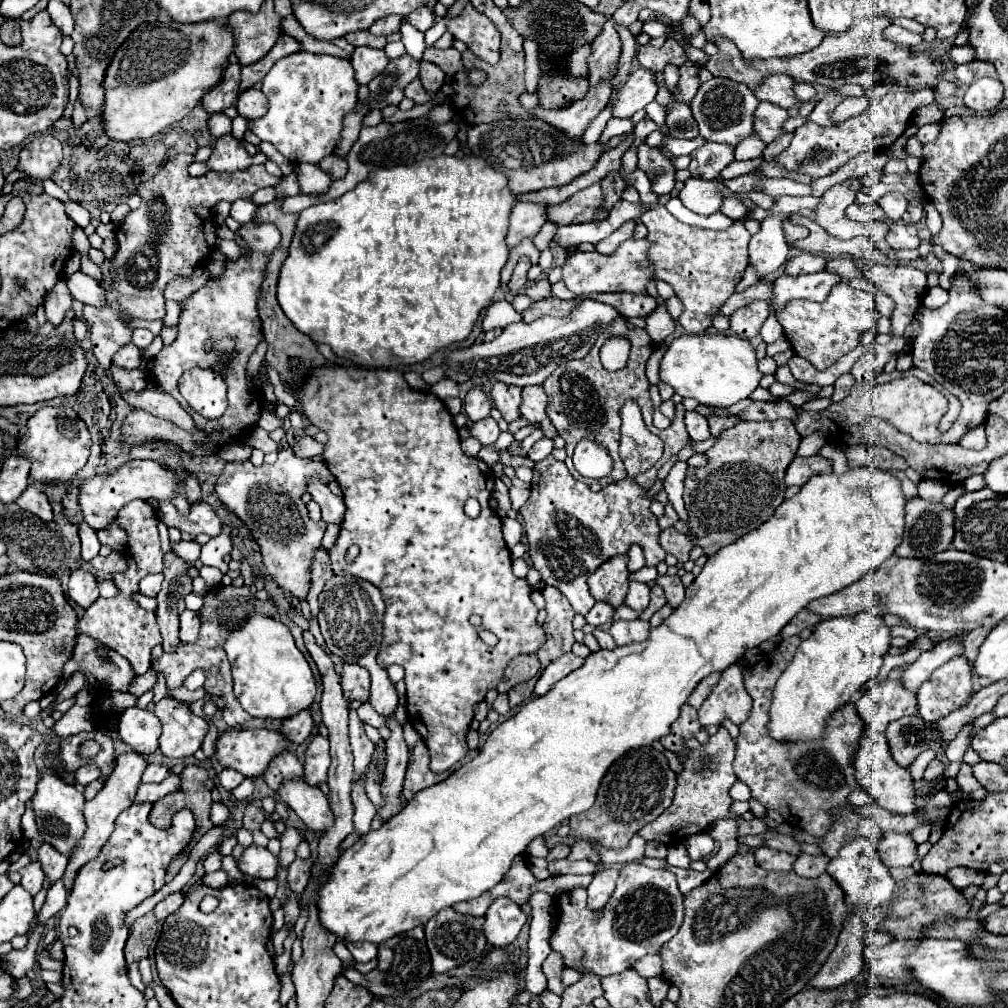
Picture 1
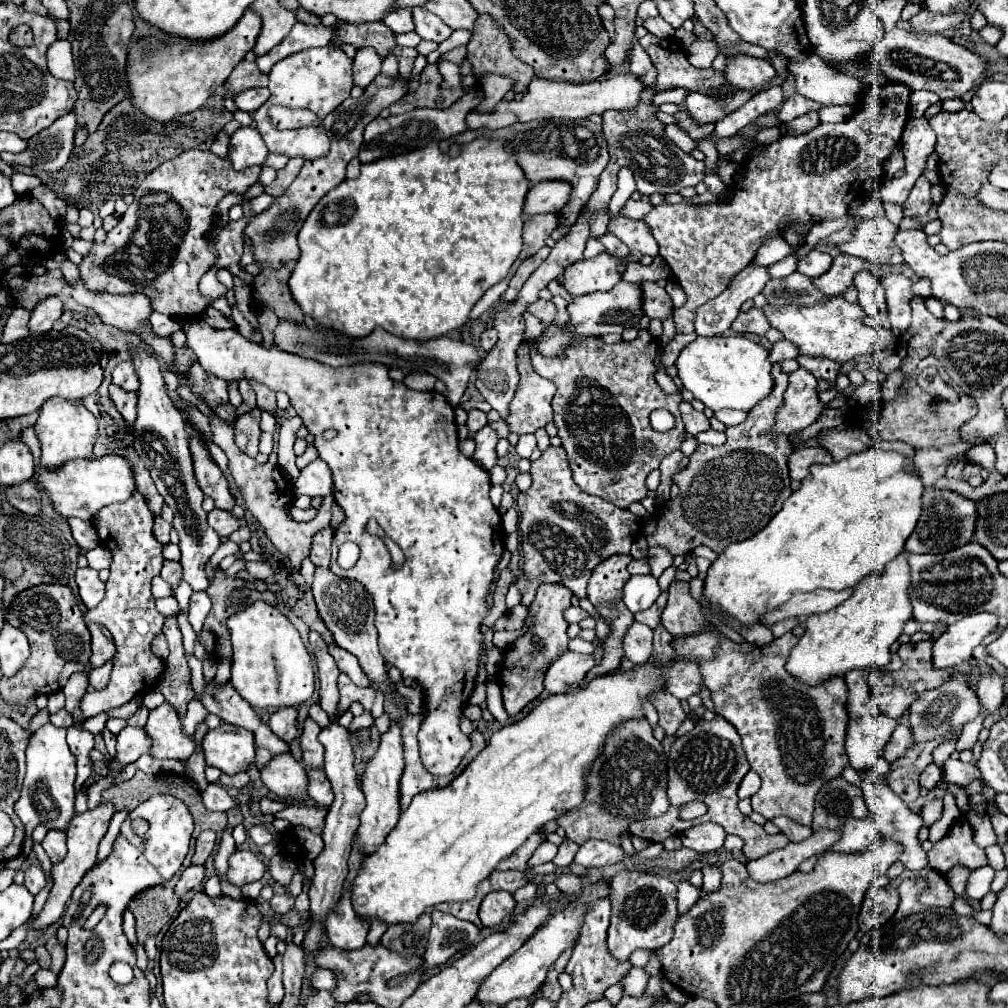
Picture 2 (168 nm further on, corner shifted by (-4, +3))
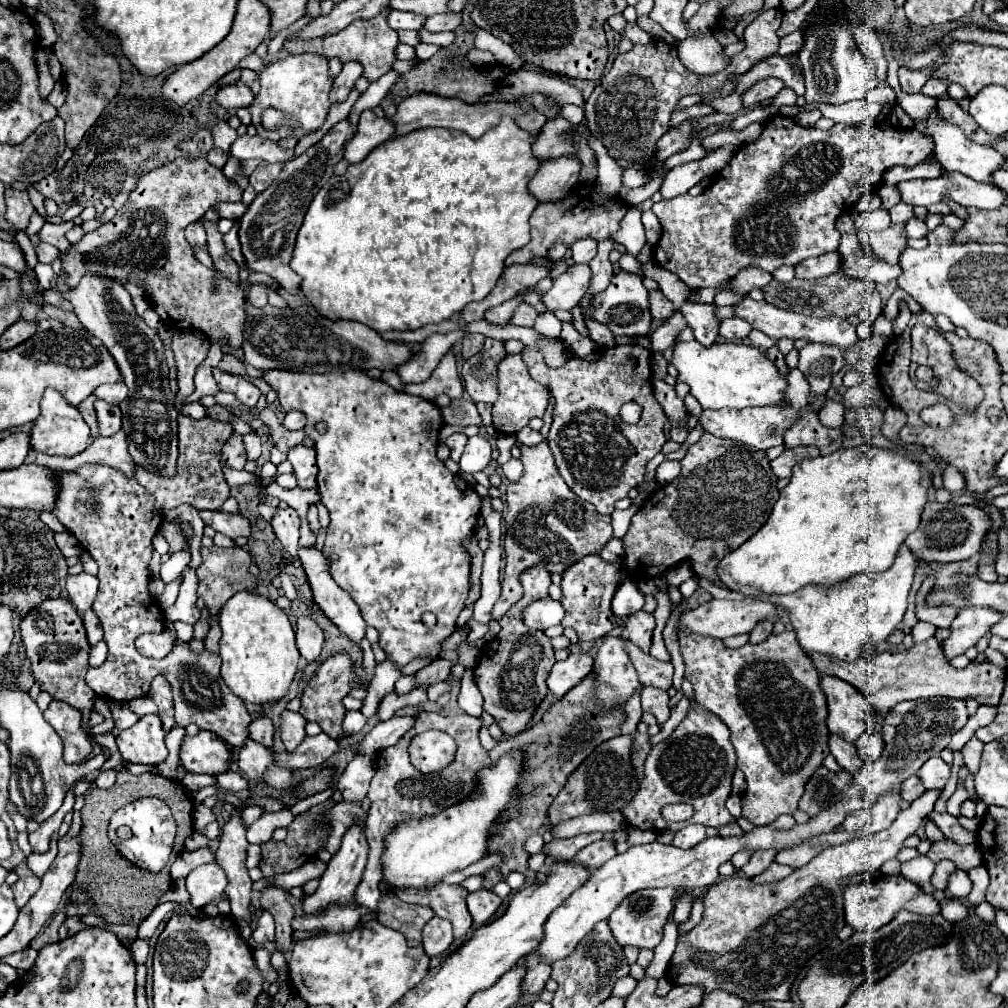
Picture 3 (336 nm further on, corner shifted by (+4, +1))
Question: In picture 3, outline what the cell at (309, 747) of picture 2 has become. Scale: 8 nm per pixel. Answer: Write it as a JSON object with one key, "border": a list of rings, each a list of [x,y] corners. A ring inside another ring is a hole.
{"border":[[[282,711],[280,719],[282,719],[282,723],[280,723],[282,743],[284,743],[286,751],[294,751],[306,737],[306,733],[304,733],[306,719],[300,713],[292,713],[292,711]]]}

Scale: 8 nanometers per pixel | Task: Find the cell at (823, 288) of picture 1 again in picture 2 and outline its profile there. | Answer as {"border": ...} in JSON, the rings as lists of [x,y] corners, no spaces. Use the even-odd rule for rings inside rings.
{"border":[[[840,253],[834,261],[832,261],[832,267],[828,269],[828,273],[812,279],[814,287],[832,297],[832,295],[842,295],[846,291],[848,285],[852,285],[852,279],[858,271],[862,269],[870,269],[870,263],[858,259],[858,257],[852,257],[852,255],[844,255]]]}

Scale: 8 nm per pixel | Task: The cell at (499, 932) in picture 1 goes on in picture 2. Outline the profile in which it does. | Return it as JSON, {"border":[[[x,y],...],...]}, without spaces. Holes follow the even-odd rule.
{"border":[[[494,891],[486,895],[480,905],[480,921],[484,927],[498,927],[506,919],[510,919],[514,909],[516,909],[516,901],[510,893]]]}

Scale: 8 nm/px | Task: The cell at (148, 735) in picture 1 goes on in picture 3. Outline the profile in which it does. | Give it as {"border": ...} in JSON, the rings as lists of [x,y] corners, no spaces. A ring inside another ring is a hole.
{"border":[[[108,769],[108,771],[104,771],[104,773],[98,775],[96,785],[98,785],[100,789],[110,789],[110,787],[114,785],[114,781],[116,781],[116,771],[114,771],[114,769]]]}

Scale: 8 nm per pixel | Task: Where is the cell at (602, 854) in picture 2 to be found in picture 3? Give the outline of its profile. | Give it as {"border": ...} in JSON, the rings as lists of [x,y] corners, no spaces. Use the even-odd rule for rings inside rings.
{"border":[[[600,839],[600,841],[594,841],[590,843],[588,847],[584,847],[578,855],[576,855],[576,861],[586,865],[588,869],[598,869],[602,867],[608,859],[612,859],[616,855],[616,849],[614,849],[614,843],[612,841],[606,841],[606,839]]]}

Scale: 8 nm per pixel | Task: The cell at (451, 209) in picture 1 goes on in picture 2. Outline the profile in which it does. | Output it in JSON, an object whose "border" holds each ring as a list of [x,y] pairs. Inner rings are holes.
{"border":[[[478,137],[468,145],[462,145],[462,153],[458,157],[450,157],[448,153],[442,153],[438,145],[428,145],[422,151],[398,155],[398,157],[386,157],[382,161],[366,163],[362,165],[362,173],[356,179],[344,179],[338,187],[334,187],[326,197],[322,197],[316,207],[310,211],[306,217],[302,229],[298,231],[298,245],[300,245],[300,257],[294,263],[292,277],[288,281],[290,293],[298,307],[302,309],[304,315],[312,317],[316,323],[330,327],[338,333],[344,333],[348,337],[366,337],[370,335],[376,327],[382,327],[384,331],[398,335],[402,339],[412,339],[412,341],[428,341],[436,339],[442,335],[448,335],[470,319],[470,311],[474,303],[496,283],[500,283],[512,263],[516,261],[518,253],[522,251],[522,205],[526,191],[530,189],[530,183],[526,187],[526,177],[522,169],[518,167],[516,159],[512,153],[504,149],[500,141],[490,141],[486,137]]]}

